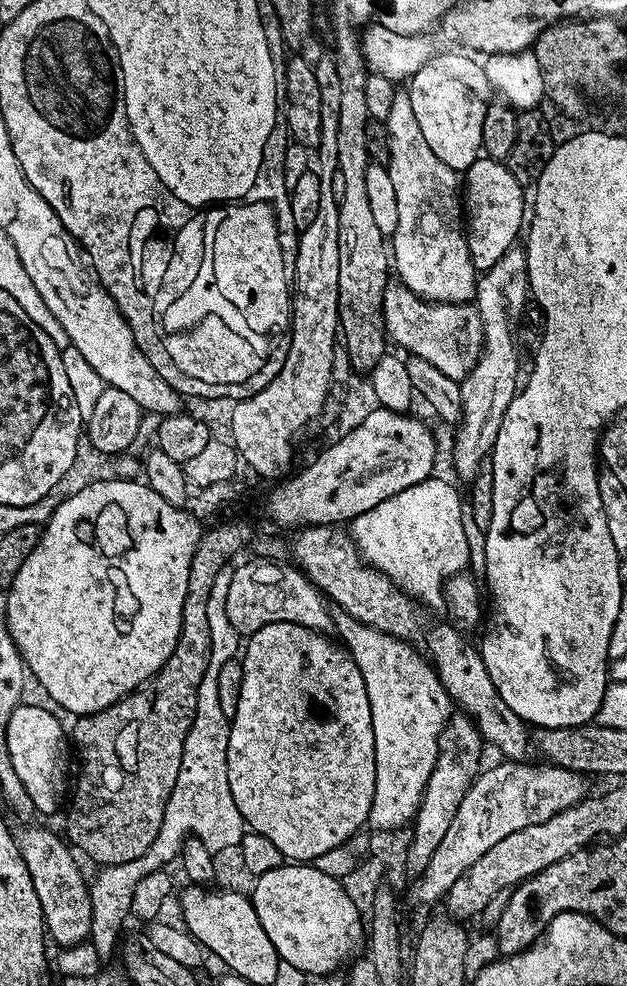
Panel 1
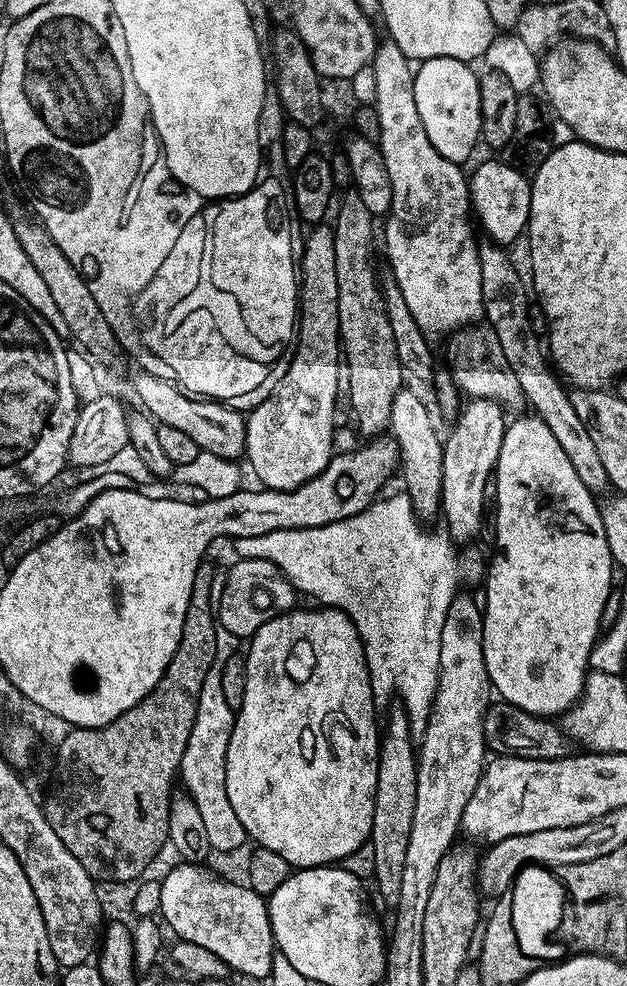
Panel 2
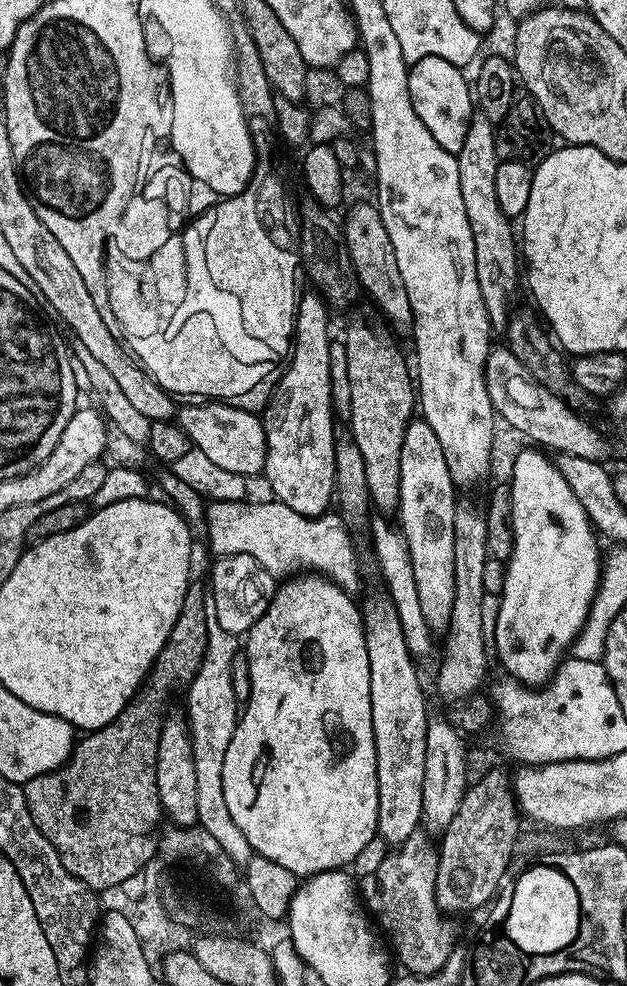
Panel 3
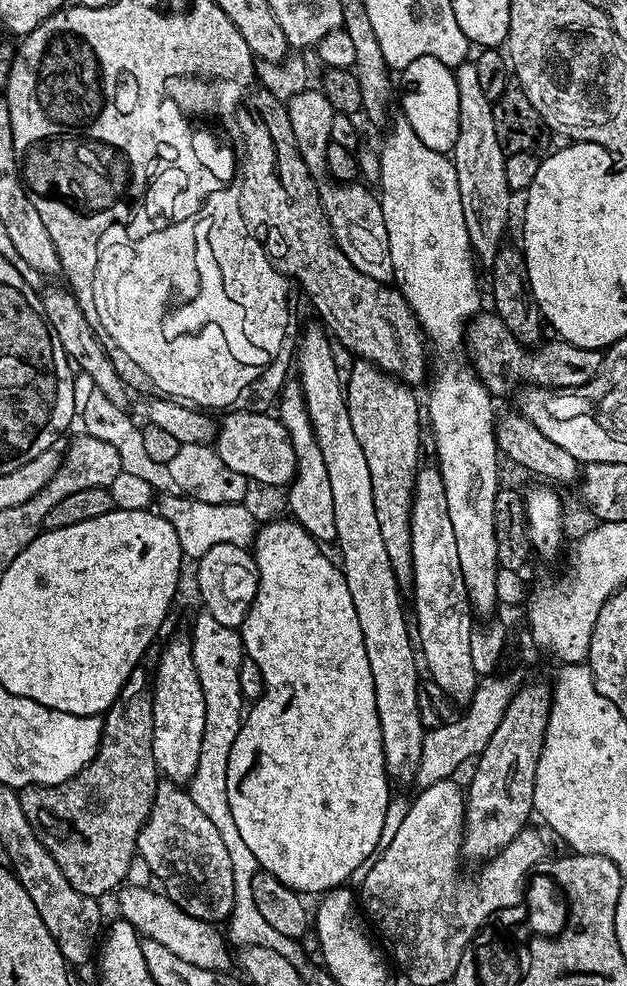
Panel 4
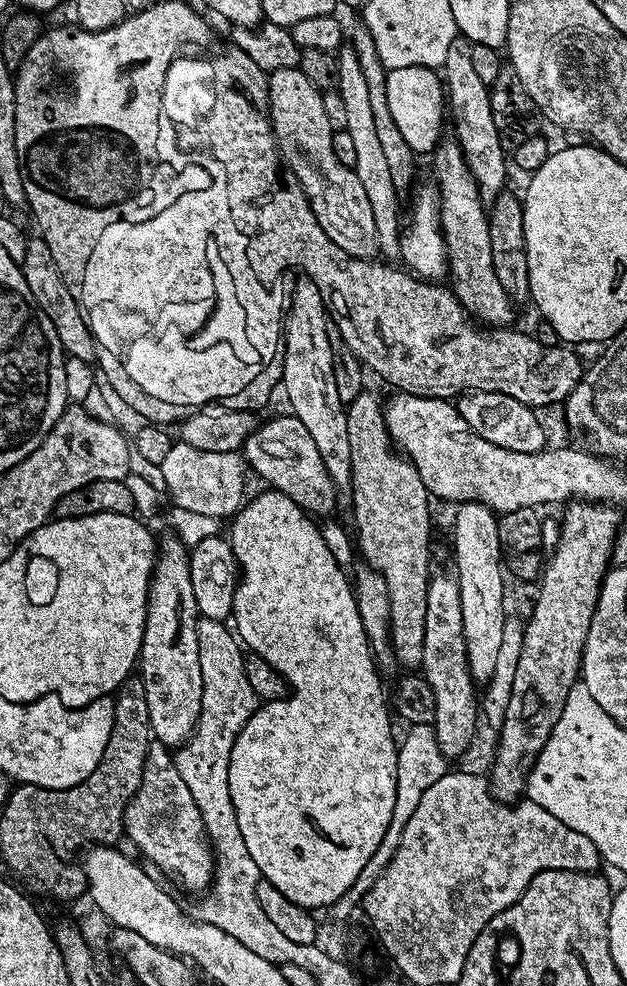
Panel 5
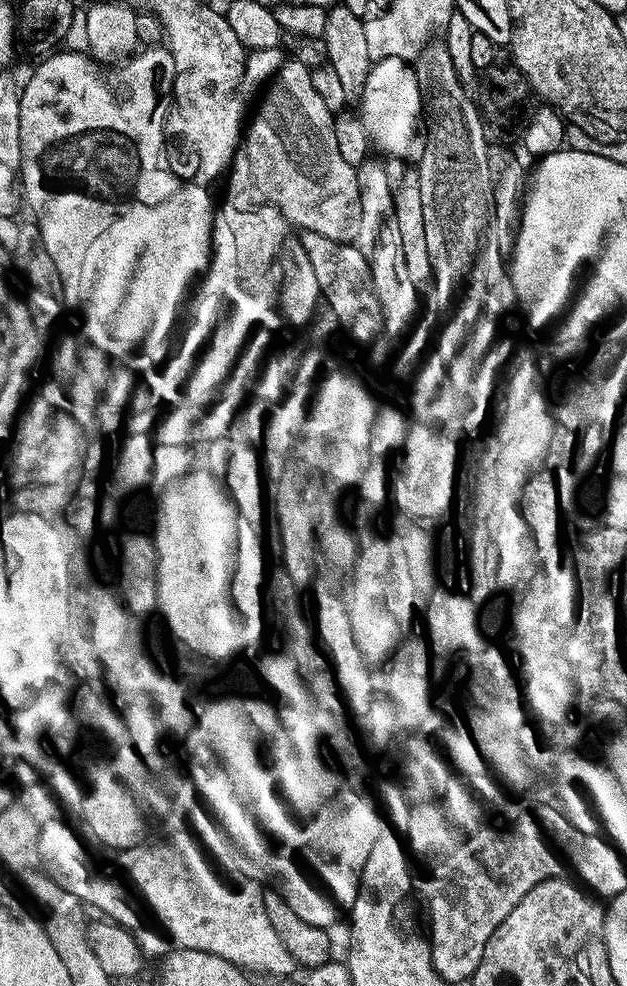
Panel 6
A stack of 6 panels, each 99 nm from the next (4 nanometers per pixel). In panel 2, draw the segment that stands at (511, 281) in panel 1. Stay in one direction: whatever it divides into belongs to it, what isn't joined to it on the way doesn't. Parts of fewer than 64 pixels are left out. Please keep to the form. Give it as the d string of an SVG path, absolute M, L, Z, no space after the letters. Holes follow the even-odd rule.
M469 399L467 403L459 409L455 417L456 425L452 428L449 436L443 437L444 453L442 454L442 520L448 523L446 532L453 541L468 540L479 537L481 528L485 524L484 503L490 500L490 485L494 480L498 454L502 450L504 441L504 429L506 427L505 409L494 403L492 400Z

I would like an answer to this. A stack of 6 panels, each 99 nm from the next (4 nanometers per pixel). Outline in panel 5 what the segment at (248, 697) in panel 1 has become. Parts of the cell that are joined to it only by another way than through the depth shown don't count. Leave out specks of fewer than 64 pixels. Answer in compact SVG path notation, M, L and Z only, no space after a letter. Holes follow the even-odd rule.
M267 490L257 498L249 499L238 510L233 519L231 534L228 534L229 544L235 552L240 577L237 581L234 606L232 607L232 626L240 642L251 652L266 659L283 675L289 689L294 692L278 700L267 701L259 705L254 715L247 720L246 726L235 739L231 748L230 766L227 772L227 784L230 786L231 802L234 804L238 818L238 830L242 830L242 838L246 838L246 850L250 850L250 858L258 866L261 877L270 881L278 890L286 894L298 906L309 910L327 910L337 903L342 894L350 890L351 884L362 872L362 868L371 860L378 850L383 835L390 826L391 814L396 802L397 786L397 741L392 736L392 724L388 714L390 706L386 704L382 682L378 676L378 665L372 655L371 644L364 632L361 616L357 610L355 591L351 581L344 576L345 571L340 567L326 542L323 540L321 529L306 518L303 510L287 493Z

